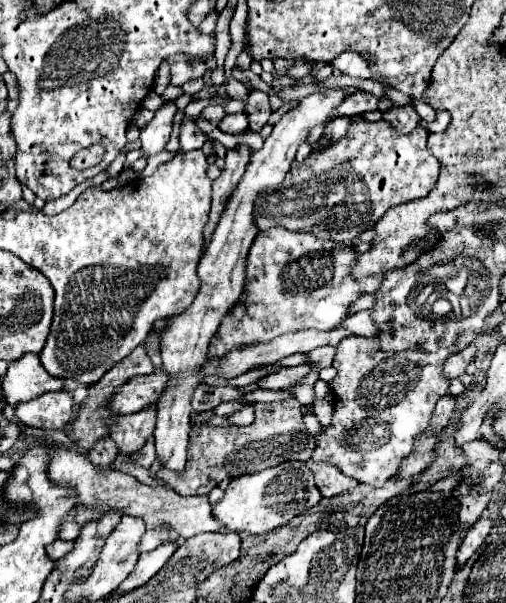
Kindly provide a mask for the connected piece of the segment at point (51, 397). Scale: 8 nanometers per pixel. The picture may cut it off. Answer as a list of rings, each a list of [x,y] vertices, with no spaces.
[[[66,391],[44,393],[36,399],[16,405],[16,417],[30,427],[64,429],[72,417],[72,395]]]

